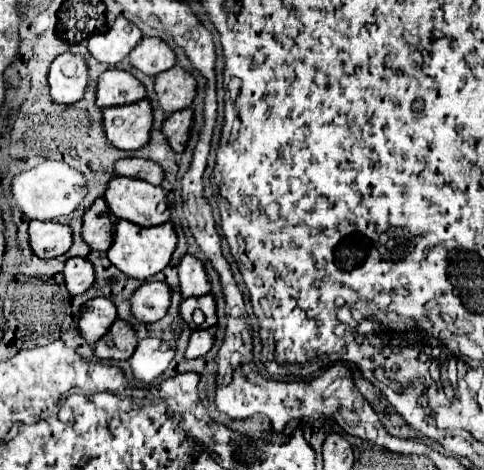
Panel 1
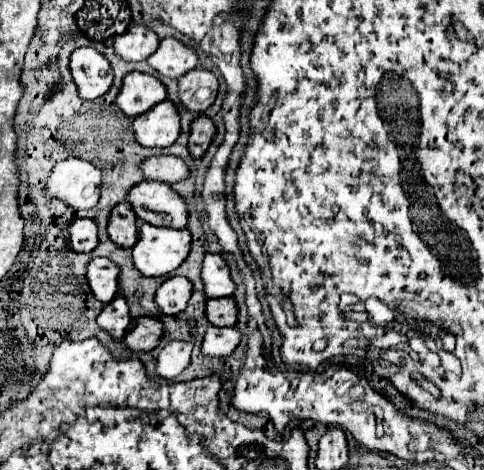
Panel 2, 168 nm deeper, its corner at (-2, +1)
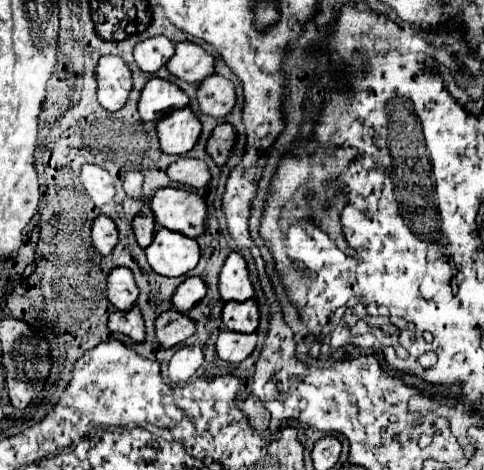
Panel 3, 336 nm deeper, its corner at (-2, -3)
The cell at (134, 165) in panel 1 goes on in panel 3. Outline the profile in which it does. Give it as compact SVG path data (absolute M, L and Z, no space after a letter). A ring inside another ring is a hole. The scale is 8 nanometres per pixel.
M181 157L177 163L173 163L167 169L167 175L171 181L181 183L191 189L201 189L211 183L211 173L209 173L209 167L203 159Z

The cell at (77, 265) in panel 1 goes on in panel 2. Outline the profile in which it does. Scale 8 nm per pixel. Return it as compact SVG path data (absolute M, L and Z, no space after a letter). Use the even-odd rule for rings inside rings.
M93 257L87 265L85 279L95 299L107 303L117 295L117 267L113 265L113 261L105 257Z

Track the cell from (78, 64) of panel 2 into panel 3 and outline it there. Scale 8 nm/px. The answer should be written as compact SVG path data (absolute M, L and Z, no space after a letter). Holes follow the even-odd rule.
M107 55L97 63L97 83L99 83L99 103L115 113L125 107L129 93L133 89L133 77L127 63L121 57Z

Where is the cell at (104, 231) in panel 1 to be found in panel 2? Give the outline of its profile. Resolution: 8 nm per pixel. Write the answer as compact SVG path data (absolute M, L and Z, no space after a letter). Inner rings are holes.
M127 201L115 205L109 215L109 225L107 225L109 239L119 245L119 247L131 247L137 237L137 217L127 205Z

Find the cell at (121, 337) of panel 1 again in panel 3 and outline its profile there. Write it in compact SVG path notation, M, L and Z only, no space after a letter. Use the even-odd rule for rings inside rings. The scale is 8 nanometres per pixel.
M169 309L167 313L159 315L159 321L155 323L157 337L165 349L183 343L187 337L195 333L195 321L187 313L179 313L175 309Z

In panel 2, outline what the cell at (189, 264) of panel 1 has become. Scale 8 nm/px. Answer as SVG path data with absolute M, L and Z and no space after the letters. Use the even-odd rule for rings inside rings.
M205 255L201 263L201 279L207 297L227 297L233 293L235 285L229 277L229 267L219 255Z

